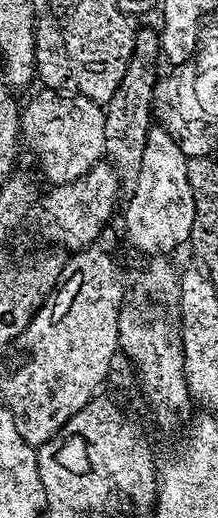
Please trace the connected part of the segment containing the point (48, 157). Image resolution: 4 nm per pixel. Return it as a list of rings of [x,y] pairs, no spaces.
[[[48,89],[38,90],[38,95],[29,104],[20,108],[21,139],[33,150],[41,171],[50,179],[50,184],[73,183],[83,173],[91,170],[96,163],[102,162],[105,155],[105,138],[103,137],[103,121],[105,112],[102,104],[91,101],[80,93],[62,93]]]

